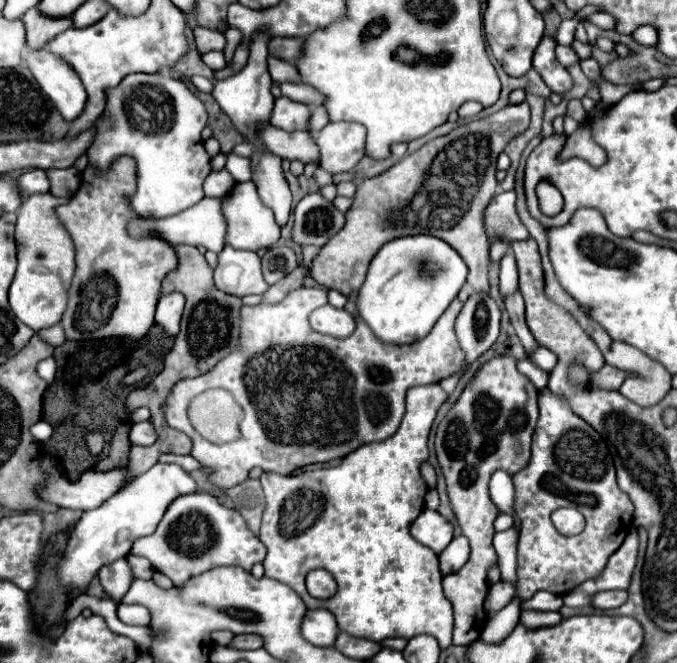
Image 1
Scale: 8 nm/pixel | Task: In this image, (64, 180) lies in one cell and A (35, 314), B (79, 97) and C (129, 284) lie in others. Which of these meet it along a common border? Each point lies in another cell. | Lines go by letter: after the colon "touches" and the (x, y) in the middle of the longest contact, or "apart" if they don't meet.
A: touches (56, 196)
B: apart
C: touches (78, 186)

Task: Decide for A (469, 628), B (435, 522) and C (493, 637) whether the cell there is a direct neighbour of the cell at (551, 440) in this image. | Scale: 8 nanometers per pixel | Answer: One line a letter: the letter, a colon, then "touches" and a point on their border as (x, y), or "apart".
A: touches (532, 435)
B: apart
C: touches (505, 605)

